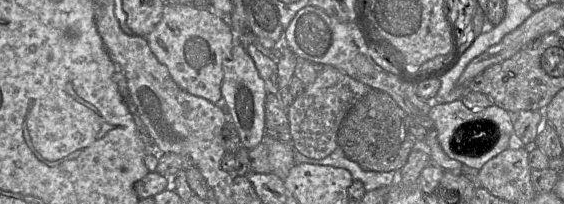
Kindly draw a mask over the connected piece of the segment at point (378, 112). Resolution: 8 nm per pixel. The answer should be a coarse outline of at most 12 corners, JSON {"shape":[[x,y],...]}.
{"shape":[[371,89],[337,132],[366,171],[400,171],[415,143],[405,111]]}

